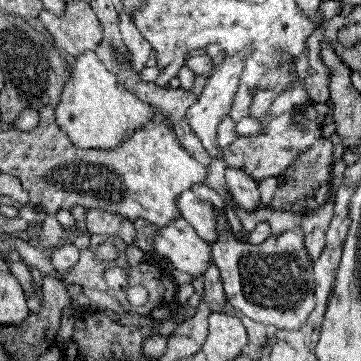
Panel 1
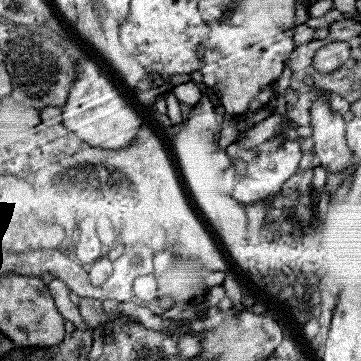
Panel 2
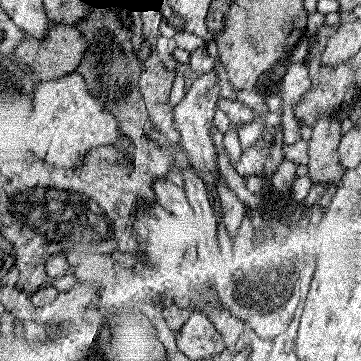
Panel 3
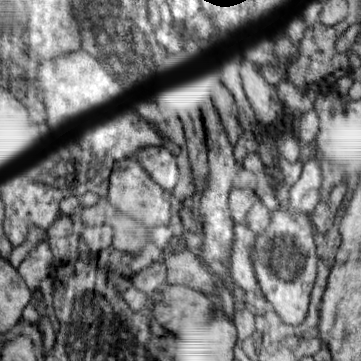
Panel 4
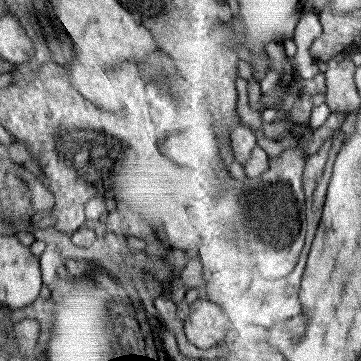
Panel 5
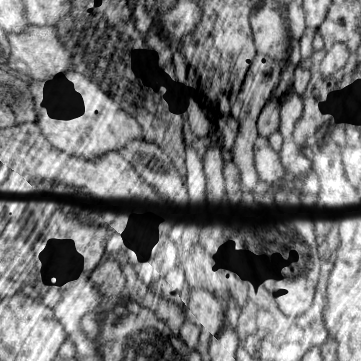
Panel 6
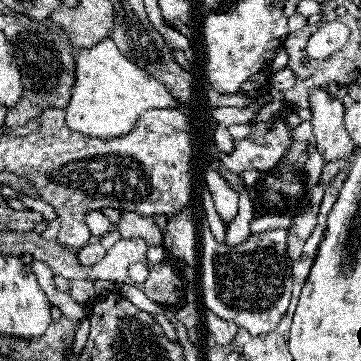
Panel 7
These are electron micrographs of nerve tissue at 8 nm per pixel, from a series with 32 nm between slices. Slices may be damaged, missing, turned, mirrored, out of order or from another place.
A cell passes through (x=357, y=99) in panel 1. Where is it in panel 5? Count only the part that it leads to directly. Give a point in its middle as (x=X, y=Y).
(x=343, y=97)

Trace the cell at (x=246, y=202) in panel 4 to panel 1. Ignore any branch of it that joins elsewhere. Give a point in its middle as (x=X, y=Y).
(x=245, y=192)

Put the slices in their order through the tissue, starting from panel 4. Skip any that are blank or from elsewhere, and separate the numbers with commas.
4, 6, 5, 3, 7, 2, 1

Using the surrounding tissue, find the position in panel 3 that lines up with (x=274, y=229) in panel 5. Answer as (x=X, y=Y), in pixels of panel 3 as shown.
(x=267, y=290)

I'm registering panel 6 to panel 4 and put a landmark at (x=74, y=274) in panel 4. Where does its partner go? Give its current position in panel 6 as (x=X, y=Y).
(x=125, y=310)

